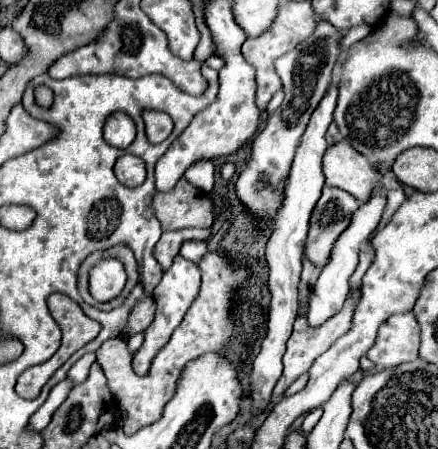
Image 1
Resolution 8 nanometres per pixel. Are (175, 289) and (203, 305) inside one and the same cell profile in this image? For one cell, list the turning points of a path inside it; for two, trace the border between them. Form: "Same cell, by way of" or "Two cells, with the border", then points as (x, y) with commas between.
Two cells, with the border (150, 367), (156, 354), (170, 341), (174, 330), (182, 323), (192, 302), (198, 297), (201, 290), (199, 263)

